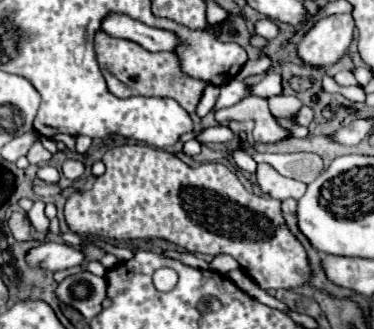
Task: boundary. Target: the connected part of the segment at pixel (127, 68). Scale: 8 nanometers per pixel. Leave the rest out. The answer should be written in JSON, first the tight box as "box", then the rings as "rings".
{"box":[94,31,208,113],"rings":[[[98,31],[94,35],[94,49],[96,49],[96,61],[106,79],[106,85],[116,97],[134,97],[134,95],[170,97],[170,99],[176,99],[188,113],[194,113],[208,85],[206,81],[186,75],[174,51],[152,53],[140,47],[138,43],[130,43],[128,39],[114,39],[104,31]]]}

